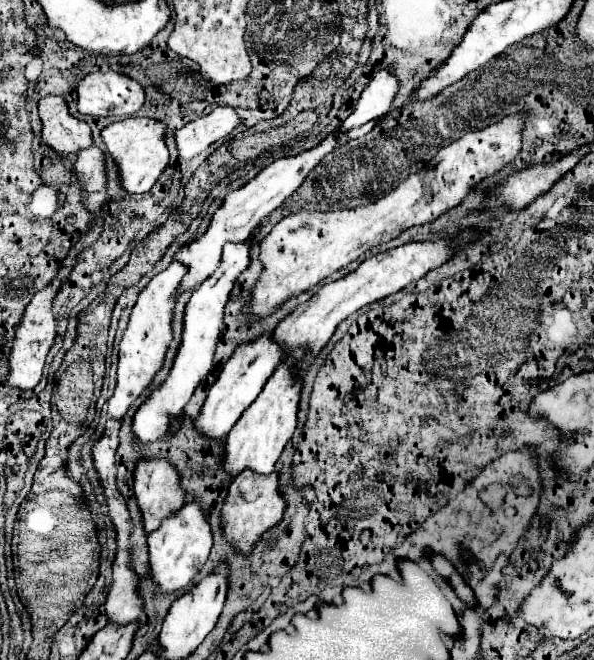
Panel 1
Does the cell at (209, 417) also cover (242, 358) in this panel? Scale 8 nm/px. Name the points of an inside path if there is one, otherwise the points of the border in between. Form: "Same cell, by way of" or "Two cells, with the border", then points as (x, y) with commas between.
Same cell, by way of (209, 413)

